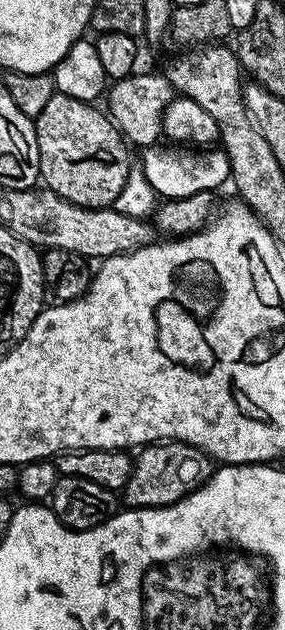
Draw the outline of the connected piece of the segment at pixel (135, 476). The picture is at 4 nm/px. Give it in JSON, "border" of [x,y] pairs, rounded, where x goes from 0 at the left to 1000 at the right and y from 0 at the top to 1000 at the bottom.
{"border":[[[611,698],[533,702],[470,722],[460,754],[425,779],[425,790],[463,810],[604,803],[674,784],[681,778],[705,776],[758,744],[740,722],[695,714],[688,708]]]}

